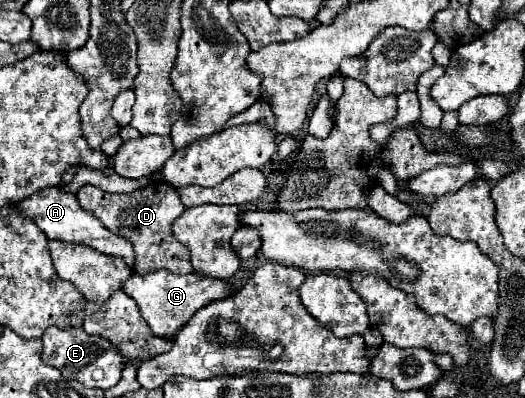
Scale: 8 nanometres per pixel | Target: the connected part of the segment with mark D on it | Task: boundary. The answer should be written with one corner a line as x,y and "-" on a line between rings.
153,180
141,190
135,190
131,194
109,194
103,192
97,186
83,186
75,194
83,210
89,210
95,218
99,218
113,234
127,238
135,246
135,256
137,256
137,268
133,268
135,274
145,274
145,272
155,272
159,268
165,268
169,272
193,272
191,262
189,262
189,250
175,240
171,232
171,224
185,206
181,204
177,190
169,184
161,184
161,180

